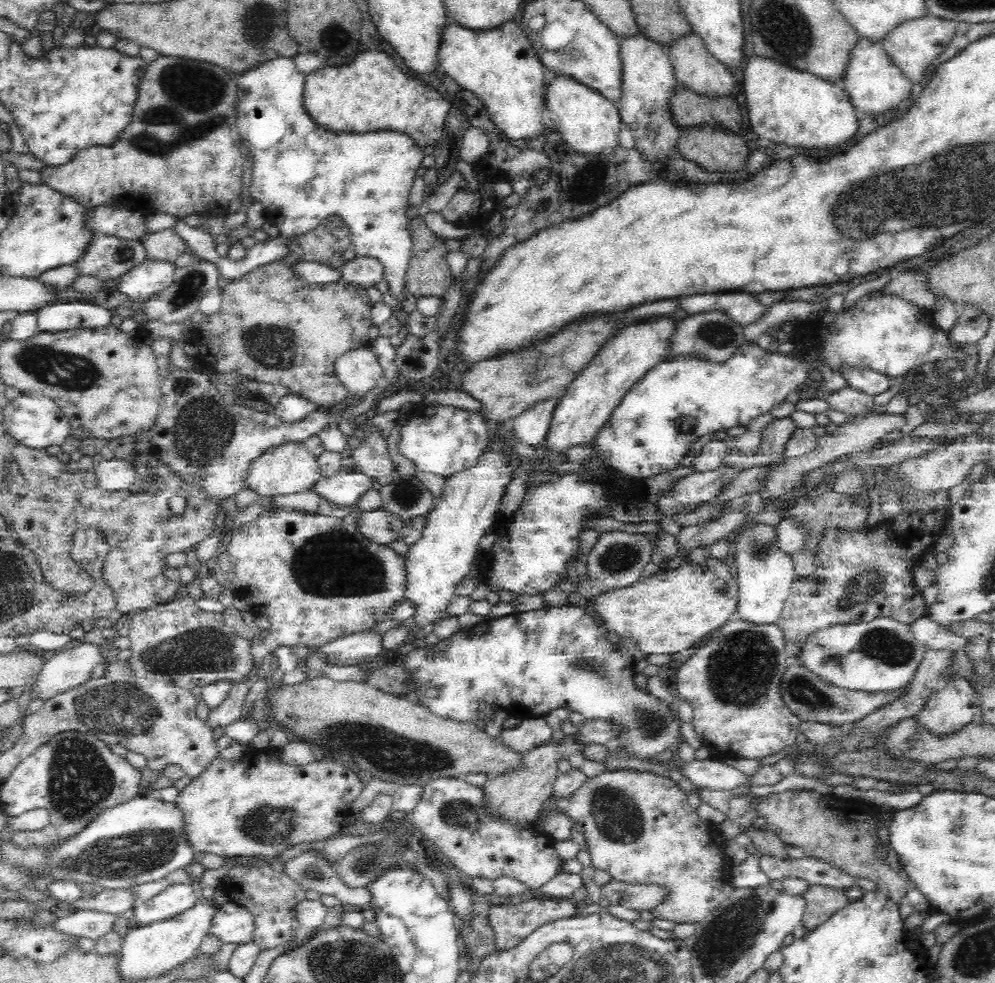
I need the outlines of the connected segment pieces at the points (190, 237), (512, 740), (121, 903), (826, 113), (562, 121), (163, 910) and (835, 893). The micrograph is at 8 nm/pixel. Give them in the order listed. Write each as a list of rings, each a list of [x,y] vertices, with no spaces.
[[[178,218],[178,222],[174,224],[174,229],[178,236],[184,241],[184,244],[190,248],[191,254],[197,260],[216,262],[218,255],[216,254],[216,242],[214,237],[210,235],[206,226],[200,228],[190,227],[184,223],[183,219]]]
[[[544,717],[524,719],[514,728],[503,728],[501,737],[512,749],[526,753],[552,739],[552,728]]]
[[[103,889],[103,892],[94,894],[90,898],[79,897],[70,904],[70,908],[77,911],[97,911],[114,916],[121,916],[124,912],[131,910],[135,904],[133,891],[122,889]]]
[[[755,53],[746,57],[741,87],[746,98],[748,124],[760,142],[824,148],[850,138],[856,130],[858,119],[854,106],[841,83]]]
[[[553,72],[548,84],[545,84],[543,102],[562,138],[568,140],[570,146],[580,154],[592,154],[619,145],[621,116],[614,101],[591,86],[578,82],[572,75]]]
[[[174,884],[152,899],[138,904],[134,910],[134,918],[138,921],[138,925],[146,926],[174,918],[184,910],[192,908],[197,901],[197,892],[190,884]]]
[[[820,885],[810,886],[802,896],[807,906],[801,925],[809,931],[851,904],[843,891]]]

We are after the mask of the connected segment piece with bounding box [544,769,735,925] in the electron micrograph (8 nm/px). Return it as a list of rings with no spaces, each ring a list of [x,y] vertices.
[[[616,769],[614,771],[604,771],[593,778],[587,778],[586,782],[578,789],[575,790],[571,795],[562,801],[560,798],[551,798],[546,801],[545,809],[552,811],[556,809],[558,811],[560,808],[563,809],[565,815],[571,820],[572,826],[584,835],[586,841],[586,851],[591,857],[591,866],[597,871],[602,870],[608,872],[611,875],[612,880],[618,880],[619,882],[628,882],[629,884],[658,884],[659,886],[664,886],[668,889],[669,896],[660,904],[652,914],[655,918],[660,918],[662,920],[673,921],[678,923],[693,923],[698,924],[700,921],[704,920],[716,906],[719,906],[724,900],[730,898],[730,894],[734,892],[735,887],[732,885],[731,869],[728,868],[726,864],[729,864],[729,859],[726,858],[723,850],[718,848],[720,846],[720,840],[716,838],[710,838],[708,833],[708,825],[702,824],[697,815],[697,810],[693,808],[687,799],[687,795],[682,791],[679,785],[674,783],[674,780],[670,777],[664,777],[662,775],[656,775],[648,771],[634,771],[634,770],[620,770]]]

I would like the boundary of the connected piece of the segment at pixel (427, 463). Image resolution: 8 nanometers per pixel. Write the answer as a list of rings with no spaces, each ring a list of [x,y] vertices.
[[[418,406],[414,413],[411,420],[401,424],[398,448],[403,456],[414,462],[416,471],[430,472],[447,479],[477,463],[478,457],[489,442],[486,424],[480,414],[446,406]]]

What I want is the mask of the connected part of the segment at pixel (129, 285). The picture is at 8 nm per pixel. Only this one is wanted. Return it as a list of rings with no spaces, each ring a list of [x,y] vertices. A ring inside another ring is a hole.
[[[148,262],[132,267],[113,285],[113,289],[124,294],[132,304],[145,304],[160,290],[172,284],[176,270],[175,264],[167,262]]]

